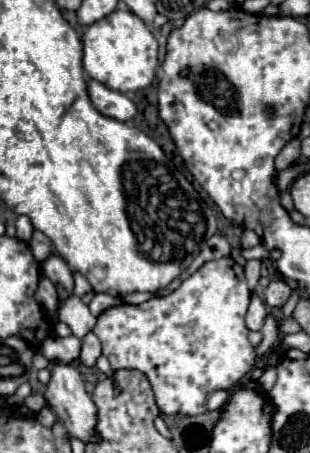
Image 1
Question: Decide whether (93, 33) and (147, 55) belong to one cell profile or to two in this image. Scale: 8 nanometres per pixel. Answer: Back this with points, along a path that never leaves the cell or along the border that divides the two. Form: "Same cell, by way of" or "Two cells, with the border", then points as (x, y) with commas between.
Same cell, by way of (122, 38), (133, 59)

